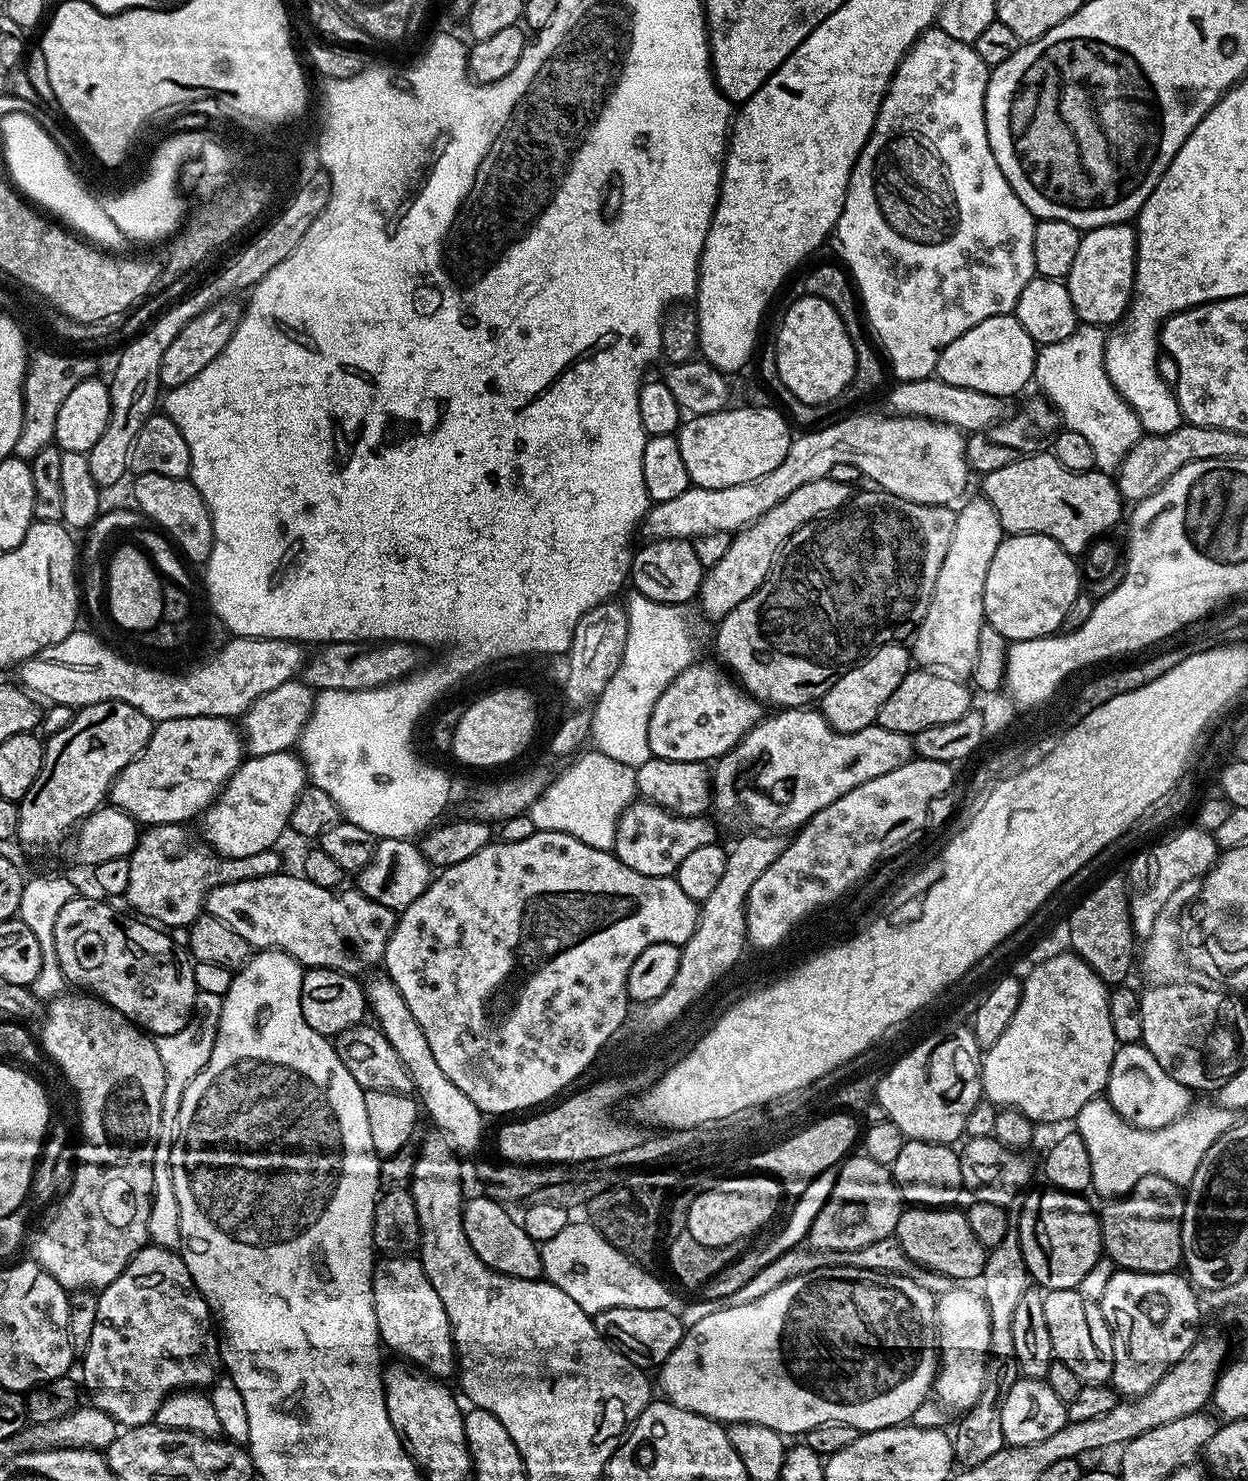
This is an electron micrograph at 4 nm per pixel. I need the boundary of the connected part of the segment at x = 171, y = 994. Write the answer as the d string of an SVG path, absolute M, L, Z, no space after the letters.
M77 894L70 902L66 902L66 906L62 906L62 910L58 910L58 922L54 922L54 950L58 950L58 962L62 966L65 981L69 985L77 984L80 987L77 989L105 1000L114 1006L114 1010L153 1037L178 1034L178 1030L188 1024L188 1019L196 1010L194 964L189 953L177 948L167 931L127 911L119 912L103 904L108 902L100 900L87 900L84 894Z

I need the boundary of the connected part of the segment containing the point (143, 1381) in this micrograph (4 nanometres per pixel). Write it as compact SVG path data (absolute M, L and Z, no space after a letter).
M155 1246L141 1248L136 1257L128 1263L126 1270L122 1270L122 1274L118 1274L118 1278L114 1278L114 1282L110 1282L110 1286L102 1289L97 1295L96 1301L98 1302L98 1318L94 1318L94 1334L90 1334L90 1342L82 1354L82 1360L84 1360L84 1384L82 1380L82 1388L86 1396L92 1399L89 1400L91 1407L110 1414L116 1419L117 1425L124 1428L137 1428L143 1424L153 1423L156 1419L158 1406L162 1406L162 1402L170 1393L181 1390L207 1389L215 1382L217 1376L221 1375L220 1342L217 1329L214 1327L212 1310L204 1301L203 1294L196 1289L194 1278L190 1274L190 1270L186 1270L186 1262L179 1251Z

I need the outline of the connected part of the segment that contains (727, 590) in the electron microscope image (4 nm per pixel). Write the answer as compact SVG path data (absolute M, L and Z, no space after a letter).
M823 476L814 482L798 486L798 490L790 494L790 498L778 502L778 506L766 510L762 518L758 518L746 528L741 528L733 535L730 550L726 550L726 554L722 554L722 558L715 566L704 573L699 594L699 599L704 600L703 615L705 617L708 615L712 622L718 622L726 614L730 614L730 610L734 610L738 602L750 598L750 594L754 594L764 585L764 579L771 572L772 565L776 563L780 551L784 549L785 542L799 528L812 520L839 512L851 501L853 495L853 485L832 481L830 476Z

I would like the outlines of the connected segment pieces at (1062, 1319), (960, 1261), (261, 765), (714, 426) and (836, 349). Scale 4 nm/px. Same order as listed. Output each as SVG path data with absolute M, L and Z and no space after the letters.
M1067 1288L1047 1291L1044 1295L1043 1310L1055 1359L1066 1363L1081 1383L1107 1383L1113 1370L1113 1336L1099 1303L1089 1302L1079 1289Z
M908 1206L901 1211L896 1231L895 1243L900 1245L905 1257L940 1276L949 1276L952 1282L979 1281L983 1274L984 1263L988 1252L974 1238L974 1230L970 1230L967 1215L959 1207L922 1208Z
M295 751L249 755L202 814L207 843L229 860L275 849L280 835L289 831L291 812L308 783L306 765Z
M729 406L714 414L689 415L676 436L689 481L698 488L725 488L770 474L786 458L794 439L794 432L784 421L785 413L777 408Z
M807 294L801 295L801 300L796 300L784 312L784 317L780 320L780 333L776 336L774 347L776 349L778 374L781 375L781 380L786 387L799 398L801 405L808 404L824 404L827 400L832 400L835 396L843 394L847 388L855 381L856 378L856 355L854 354L854 346L852 345L852 335L846 330L846 326L842 322L842 318L838 318L838 310L834 310L834 306L830 306L830 302L826 302L820 296L810 296Z

